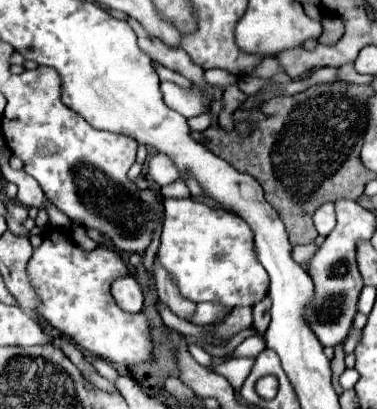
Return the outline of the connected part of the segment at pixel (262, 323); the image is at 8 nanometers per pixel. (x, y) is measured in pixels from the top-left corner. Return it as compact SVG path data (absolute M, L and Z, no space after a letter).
M270 296L262 298L260 302L256 302L256 304L252 306L252 328L254 328L258 334L264 334L266 328L268 328L268 324L270 324L270 314L268 314L268 310L270 310Z

